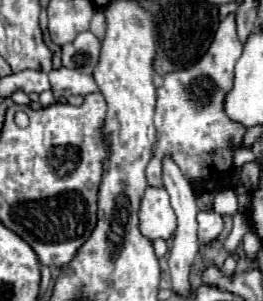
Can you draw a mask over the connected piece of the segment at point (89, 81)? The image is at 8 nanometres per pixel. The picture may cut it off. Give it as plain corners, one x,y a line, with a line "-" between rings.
69,68
51,70
49,82
51,82
55,96
69,96
69,94
87,96
91,92
99,92
95,78
91,74
83,74
79,70
69,70

